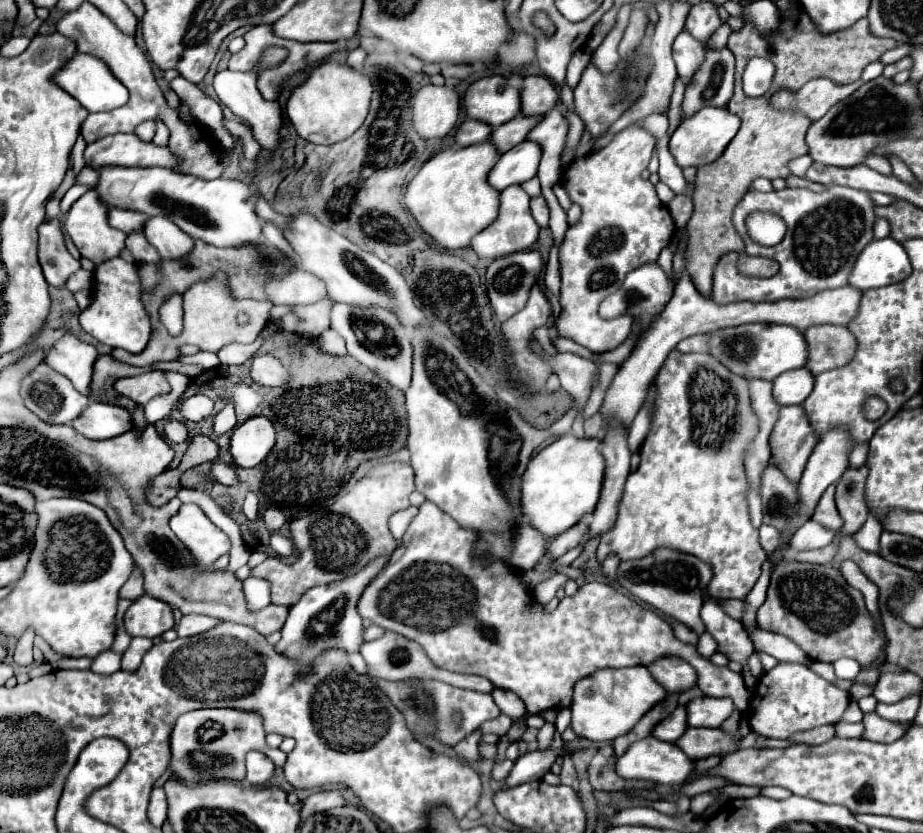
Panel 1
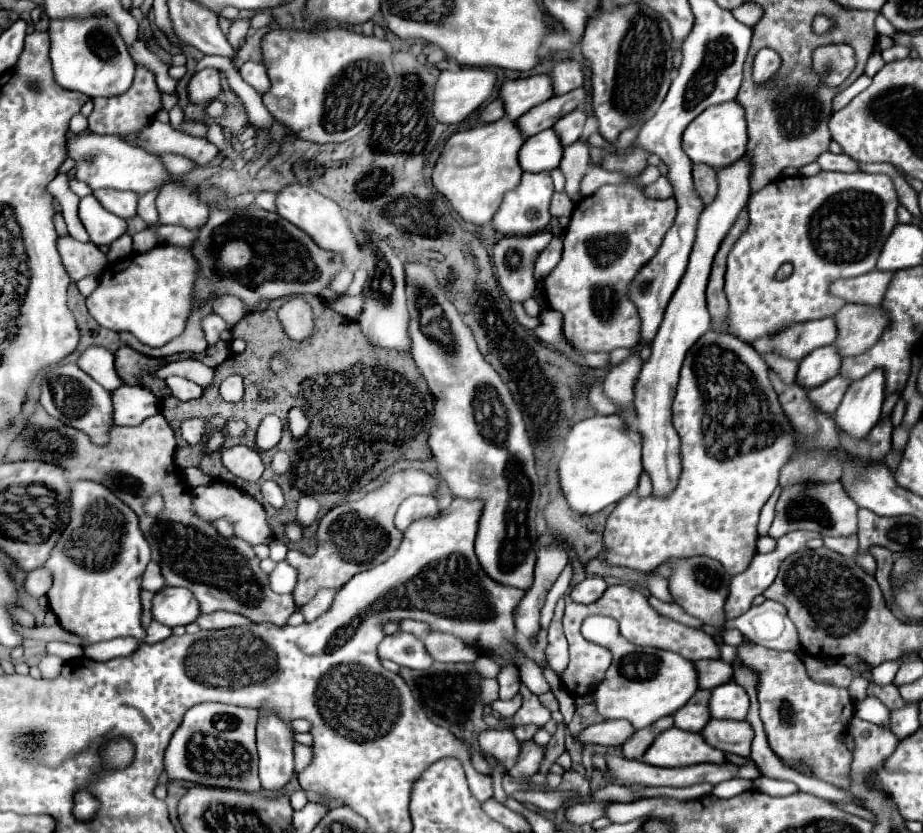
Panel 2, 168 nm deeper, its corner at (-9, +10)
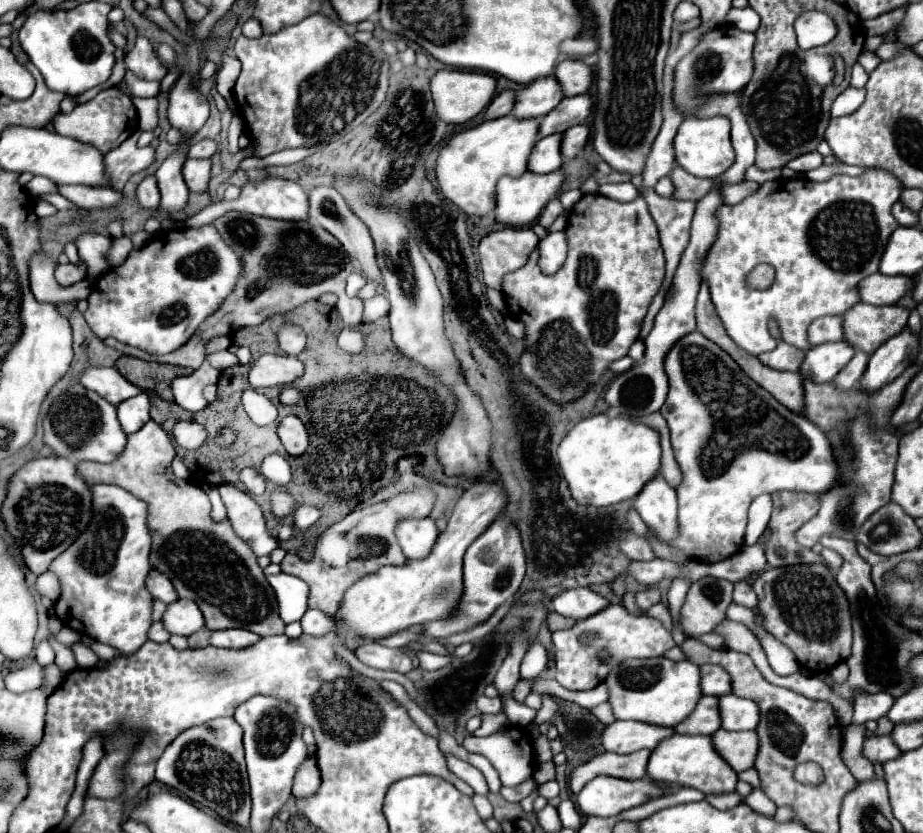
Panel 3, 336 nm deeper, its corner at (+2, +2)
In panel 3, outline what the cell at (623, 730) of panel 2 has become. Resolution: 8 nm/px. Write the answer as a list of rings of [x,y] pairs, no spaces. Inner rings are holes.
[[[614,721],[602,731],[602,747],[614,753],[634,753],[638,749],[654,749],[670,735],[674,735],[674,729],[660,729],[640,721]]]

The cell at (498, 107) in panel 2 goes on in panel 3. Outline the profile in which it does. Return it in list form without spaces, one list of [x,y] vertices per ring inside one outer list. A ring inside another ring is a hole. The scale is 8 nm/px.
[[[504,91],[500,95],[496,95],[490,105],[486,107],[484,111],[484,119],[498,119],[498,117],[504,117],[512,111],[512,105],[514,105],[514,93],[512,91]]]

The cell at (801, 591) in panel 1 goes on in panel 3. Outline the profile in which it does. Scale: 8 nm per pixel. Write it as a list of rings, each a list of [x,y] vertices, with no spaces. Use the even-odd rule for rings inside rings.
[[[804,563],[774,567],[764,571],[752,589],[758,595],[758,607],[764,615],[766,631],[786,645],[806,671],[824,673],[850,657],[852,613],[844,591],[826,565]]]

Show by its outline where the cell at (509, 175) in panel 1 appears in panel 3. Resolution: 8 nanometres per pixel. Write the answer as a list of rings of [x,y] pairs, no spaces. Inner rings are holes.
[[[548,135],[534,143],[530,159],[528,159],[528,171],[532,173],[552,173],[560,169],[562,157],[560,157],[560,135]]]

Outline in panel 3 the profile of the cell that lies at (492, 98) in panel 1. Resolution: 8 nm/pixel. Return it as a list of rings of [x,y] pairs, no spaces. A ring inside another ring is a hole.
[[[542,77],[516,91],[512,115],[518,119],[536,119],[552,111],[562,101],[560,85],[554,77]]]

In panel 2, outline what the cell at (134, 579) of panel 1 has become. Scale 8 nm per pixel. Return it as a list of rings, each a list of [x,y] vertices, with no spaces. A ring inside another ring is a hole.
[[[151,561],[147,571],[145,571],[145,575],[143,575],[143,589],[159,591],[163,587],[165,587],[165,579],[161,575],[161,569],[159,569],[159,565],[155,561]]]

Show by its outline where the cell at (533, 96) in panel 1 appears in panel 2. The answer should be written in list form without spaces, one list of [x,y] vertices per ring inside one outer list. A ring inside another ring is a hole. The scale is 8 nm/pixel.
[[[573,59],[559,61],[555,65],[551,77],[553,77],[557,95],[569,93],[571,89],[577,89],[577,87],[583,87],[583,67],[579,61],[573,61]]]

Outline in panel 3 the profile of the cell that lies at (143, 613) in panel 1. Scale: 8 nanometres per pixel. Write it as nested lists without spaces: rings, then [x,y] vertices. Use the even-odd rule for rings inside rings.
[[[178,599],[170,605],[166,605],[166,611],[162,615],[162,623],[168,633],[188,637],[204,627],[204,617],[194,601]]]

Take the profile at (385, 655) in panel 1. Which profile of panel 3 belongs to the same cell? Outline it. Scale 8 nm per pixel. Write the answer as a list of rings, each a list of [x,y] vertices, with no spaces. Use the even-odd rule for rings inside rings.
[[[380,643],[362,645],[360,649],[356,649],[356,657],[370,667],[398,671],[404,675],[414,669],[410,655],[406,655],[402,649],[390,649],[390,647],[384,647]]]

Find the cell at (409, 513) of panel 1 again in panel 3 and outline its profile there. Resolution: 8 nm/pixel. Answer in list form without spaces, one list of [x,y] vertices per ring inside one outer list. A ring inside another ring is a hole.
[[[432,517],[402,519],[396,527],[396,539],[406,557],[426,557],[438,537],[438,527]]]

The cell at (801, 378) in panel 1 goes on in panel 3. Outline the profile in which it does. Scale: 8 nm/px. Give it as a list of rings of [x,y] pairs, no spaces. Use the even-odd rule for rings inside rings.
[[[828,343],[818,345],[806,351],[806,357],[800,365],[800,375],[812,383],[830,383],[836,373],[854,357],[854,349],[846,343]]]

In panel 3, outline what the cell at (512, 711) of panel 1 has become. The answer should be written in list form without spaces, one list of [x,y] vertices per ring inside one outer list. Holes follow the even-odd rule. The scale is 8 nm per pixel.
[[[482,695],[482,697],[476,699],[476,705],[478,705],[480,713],[500,713],[502,711],[500,697],[486,697],[486,695]]]

